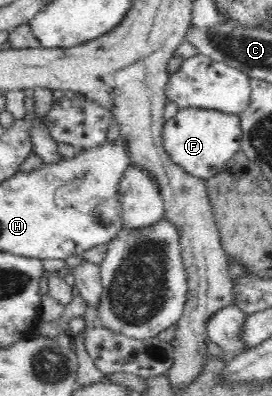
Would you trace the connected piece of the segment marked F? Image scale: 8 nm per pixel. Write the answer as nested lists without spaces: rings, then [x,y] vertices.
[[[181,108],[166,120],[162,142],[170,159],[188,175],[203,181],[225,170],[227,163],[237,154],[241,145],[239,114],[201,108]]]

